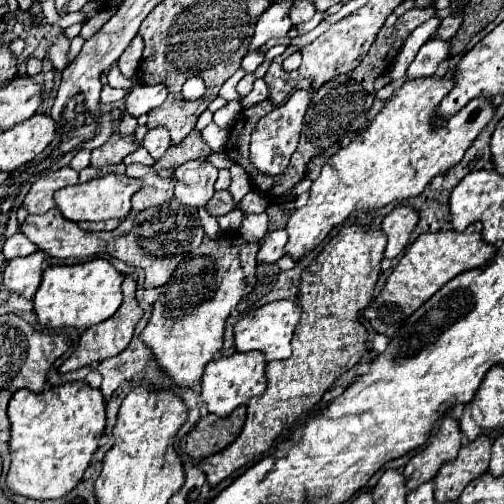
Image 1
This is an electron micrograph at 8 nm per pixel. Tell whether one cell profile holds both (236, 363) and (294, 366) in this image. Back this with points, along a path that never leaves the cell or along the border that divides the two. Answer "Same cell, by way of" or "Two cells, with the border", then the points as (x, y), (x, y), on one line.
Two cells, with the border (247, 405), (247, 403), (252, 398), (260, 397), (266, 391), (267, 380), (265, 375), (265, 369), (267, 363)

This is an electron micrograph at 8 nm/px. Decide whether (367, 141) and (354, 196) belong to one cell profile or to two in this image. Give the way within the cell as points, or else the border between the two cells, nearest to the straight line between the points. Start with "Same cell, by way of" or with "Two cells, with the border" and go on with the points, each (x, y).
Same cell, by way of (360, 169)

